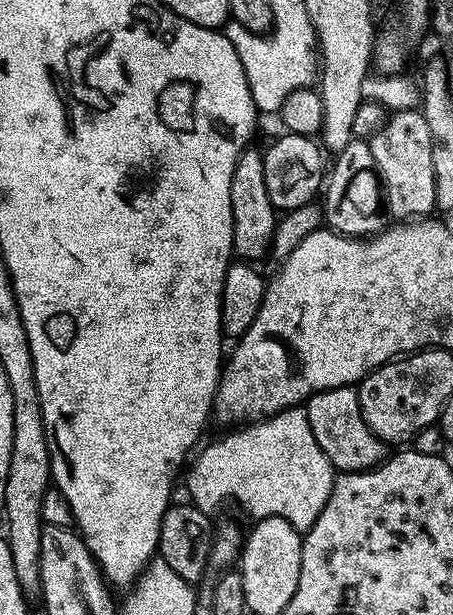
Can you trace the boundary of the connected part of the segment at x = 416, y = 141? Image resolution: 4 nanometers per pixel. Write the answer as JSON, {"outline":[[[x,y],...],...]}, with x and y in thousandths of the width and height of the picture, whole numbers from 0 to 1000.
{"outline":[[[872,180],[823,221],[815,237],[823,272],[841,294],[848,332],[861,337],[870,354],[932,354],[960,343],[962,289],[954,276],[954,218],[929,180]]]}

